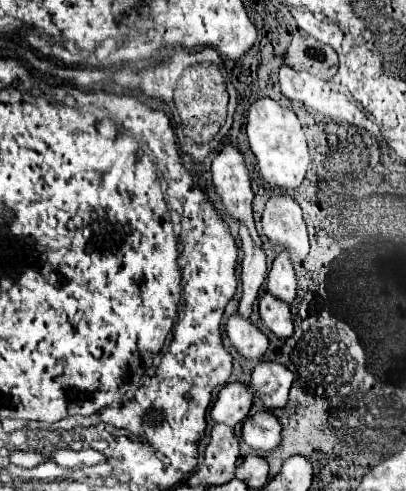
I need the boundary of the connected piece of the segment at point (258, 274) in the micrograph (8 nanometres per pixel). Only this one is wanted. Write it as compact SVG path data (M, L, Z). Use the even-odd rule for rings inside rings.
M240 224L240 240L242 240L242 246L240 246L242 248L242 272L240 272L242 298L240 298L238 314L248 318L266 276L266 256L264 256L264 250L252 242L244 224Z

